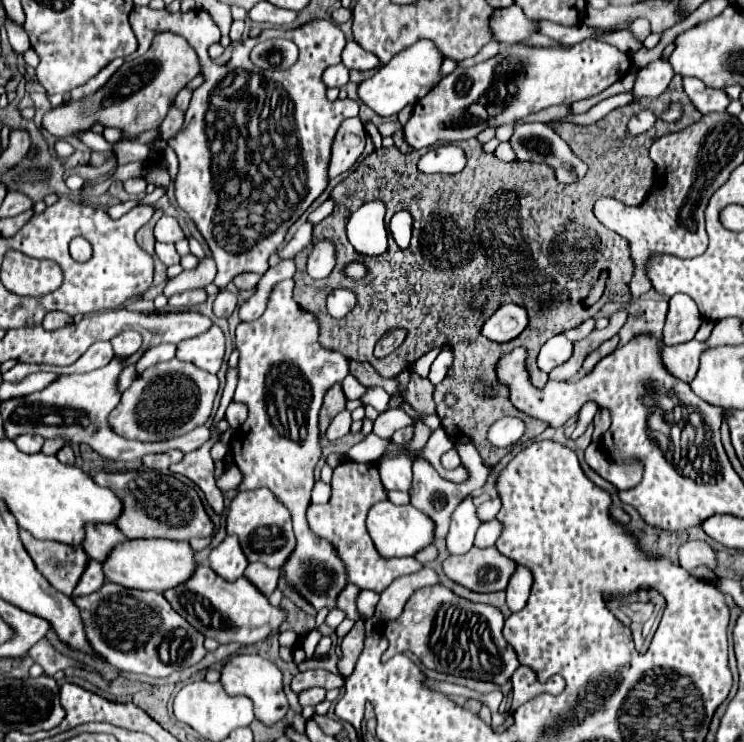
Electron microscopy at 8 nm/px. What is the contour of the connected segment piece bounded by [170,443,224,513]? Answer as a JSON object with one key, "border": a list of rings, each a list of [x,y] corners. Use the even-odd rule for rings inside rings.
{"border":[[[204,443],[200,449],[188,453],[178,465],[172,465],[170,471],[192,479],[204,491],[212,509],[222,513],[224,499],[222,499],[222,491],[218,489],[216,479],[214,479],[214,461],[210,457],[210,447],[212,447],[212,443]]]}

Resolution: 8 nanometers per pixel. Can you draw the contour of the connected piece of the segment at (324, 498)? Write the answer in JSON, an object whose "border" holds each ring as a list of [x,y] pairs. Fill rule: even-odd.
{"border":[[[316,481],[311,492],[311,503],[324,504],[328,502],[331,495],[330,484],[322,483],[322,481]]]}

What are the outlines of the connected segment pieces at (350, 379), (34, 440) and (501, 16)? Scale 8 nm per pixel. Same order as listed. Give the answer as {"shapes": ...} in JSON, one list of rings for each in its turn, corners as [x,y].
{"shapes":[[[[346,375],[346,379],[342,381],[342,389],[348,399],[360,399],[360,395],[364,393],[366,387],[360,385],[360,381],[354,375]]],[[[20,435],[20,437],[14,439],[14,443],[24,453],[38,453],[42,443],[44,443],[44,437],[38,437],[38,435]]],[[[516,5],[494,9],[488,19],[488,27],[492,31],[492,39],[498,43],[518,43],[534,33],[534,21],[526,19]]]]}

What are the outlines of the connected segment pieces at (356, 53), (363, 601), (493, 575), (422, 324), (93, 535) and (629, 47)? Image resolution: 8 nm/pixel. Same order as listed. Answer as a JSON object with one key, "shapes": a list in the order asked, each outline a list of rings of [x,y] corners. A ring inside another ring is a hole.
{"shapes":[[[[348,41],[344,51],[342,51],[342,63],[348,67],[348,69],[372,69],[372,67],[378,67],[380,61],[376,59],[376,55],[364,51],[356,41]]],[[[362,589],[356,597],[356,607],[358,607],[358,613],[360,617],[366,621],[366,619],[372,619],[374,617],[374,607],[378,603],[378,593],[374,591],[368,591],[368,589]]],[[[472,547],[468,553],[450,555],[444,561],[444,573],[452,581],[480,593],[506,589],[516,567],[518,565],[496,547]]],[[[674,75],[668,89],[660,95],[660,97],[650,97],[650,99],[638,99],[630,105],[618,107],[616,111],[612,111],[610,115],[606,115],[604,119],[592,123],[592,125],[576,125],[576,123],[552,123],[556,133],[568,141],[572,153],[582,159],[584,163],[588,163],[588,173],[582,181],[578,183],[560,183],[554,175],[554,169],[548,167],[546,163],[532,163],[532,161],[514,161],[514,163],[504,163],[500,159],[496,159],[492,153],[482,153],[478,139],[468,139],[462,141],[460,147],[464,149],[466,157],[468,157],[468,165],[462,169],[462,173],[456,175],[426,175],[418,169],[418,159],[424,155],[424,149],[420,151],[412,151],[402,155],[398,151],[398,147],[390,147],[390,149],[376,149],[374,153],[370,153],[344,181],[340,181],[334,189],[332,189],[332,197],[336,201],[336,207],[332,211],[330,217],[326,217],[322,223],[318,223],[314,227],[314,237],[312,243],[296,255],[296,273],[294,273],[294,301],[308,313],[316,315],[318,325],[320,325],[320,345],[332,351],[340,351],[346,359],[352,361],[368,361],[382,377],[396,377],[400,371],[404,371],[408,365],[412,365],[418,357],[422,357],[424,353],[436,349],[436,347],[450,347],[452,355],[454,355],[454,363],[446,375],[446,379],[436,385],[434,391],[434,401],[436,401],[436,413],[442,421],[444,431],[448,433],[448,437],[458,445],[458,443],[472,443],[478,453],[482,455],[482,459],[488,465],[496,465],[510,449],[500,449],[494,447],[492,443],[488,443],[488,429],[492,427],[494,421],[498,421],[500,417],[512,415],[524,421],[526,425],[526,433],[522,437],[522,441],[534,439],[536,435],[540,435],[548,423],[538,421],[518,409],[512,407],[510,399],[508,399],[508,389],[496,385],[496,377],[492,371],[492,363],[496,363],[496,359],[504,353],[504,351],[512,351],[512,347],[528,347],[530,351],[530,363],[528,363],[528,371],[530,371],[530,379],[534,383],[534,387],[542,389],[548,381],[548,373],[540,371],[536,367],[536,357],[540,347],[554,335],[564,333],[568,329],[578,327],[582,321],[586,321],[588,317],[594,317],[602,305],[612,303],[612,301],[626,301],[628,299],[628,283],[632,277],[632,261],[628,255],[628,245],[626,239],[620,237],[618,233],[612,233],[610,229],[606,229],[594,215],[592,207],[594,203],[604,197],[610,195],[618,201],[624,201],[626,205],[640,205],[648,191],[654,185],[654,163],[648,157],[648,149],[654,143],[654,139],[680,131],[692,123],[696,123],[702,117],[702,113],[692,105],[692,101],[688,99],[684,87],[682,87],[682,77]],[[672,101],[680,101],[684,105],[684,115],[680,121],[676,123],[664,123],[660,119],[660,113],[664,111],[664,107]],[[640,111],[654,111],[656,115],[656,123],[654,127],[650,127],[646,133],[632,137],[628,133],[628,121],[638,115]],[[366,201],[382,201],[386,205],[386,215],[392,217],[394,213],[398,213],[400,209],[410,211],[412,219],[414,219],[414,231],[412,231],[412,243],[408,247],[408,251],[400,251],[396,249],[396,245],[388,247],[383,255],[378,257],[362,257],[348,241],[346,237],[346,223],[350,219],[350,215]],[[318,241],[332,241],[334,249],[336,249],[336,267],[334,271],[326,277],[326,279],[312,279],[306,273],[306,255],[310,255],[310,251],[314,249],[314,243]],[[350,261],[362,261],[368,267],[368,277],[362,281],[350,281],[342,275],[342,269],[350,263]],[[602,271],[608,271],[608,281],[606,281],[606,289],[602,299],[588,307],[584,301],[592,291],[592,285],[596,283],[598,275]],[[334,289],[350,289],[356,295],[356,307],[342,319],[334,319],[328,315],[326,309],[326,297],[334,291]],[[514,301],[518,305],[522,305],[528,313],[528,327],[510,343],[492,343],[488,339],[482,339],[480,329],[484,325],[486,319],[490,319],[494,315],[494,311],[502,305]],[[394,329],[406,329],[406,339],[404,343],[392,351],[390,355],[378,359],[374,357],[374,345],[378,339],[382,339],[386,333],[394,331]],[[476,381],[484,381],[494,389],[492,397],[480,397],[474,393],[474,383]],[[446,393],[454,393],[458,399],[458,407],[446,407],[444,405],[444,395]]],[[[100,525],[100,527],[88,527],[88,539],[84,539],[84,551],[88,557],[106,561],[108,553],[112,553],[112,547],[118,547],[124,543],[126,537],[116,525]]],[[[600,31],[600,35],[596,35],[596,39],[598,39],[598,41],[606,41],[606,43],[610,43],[610,45],[622,49],[622,51],[628,55],[634,55],[634,53],[642,47],[642,43],[638,43],[628,31],[616,31],[616,33]]]]}

